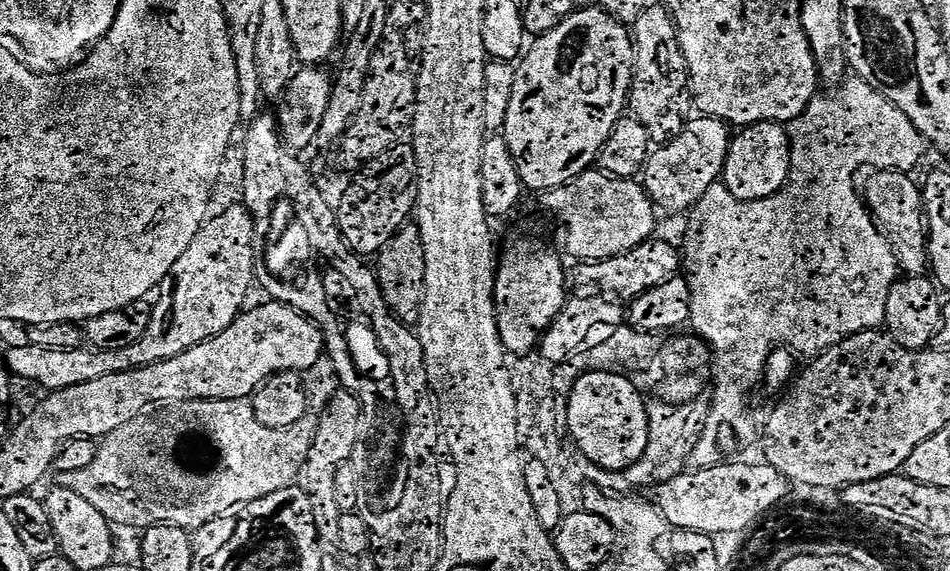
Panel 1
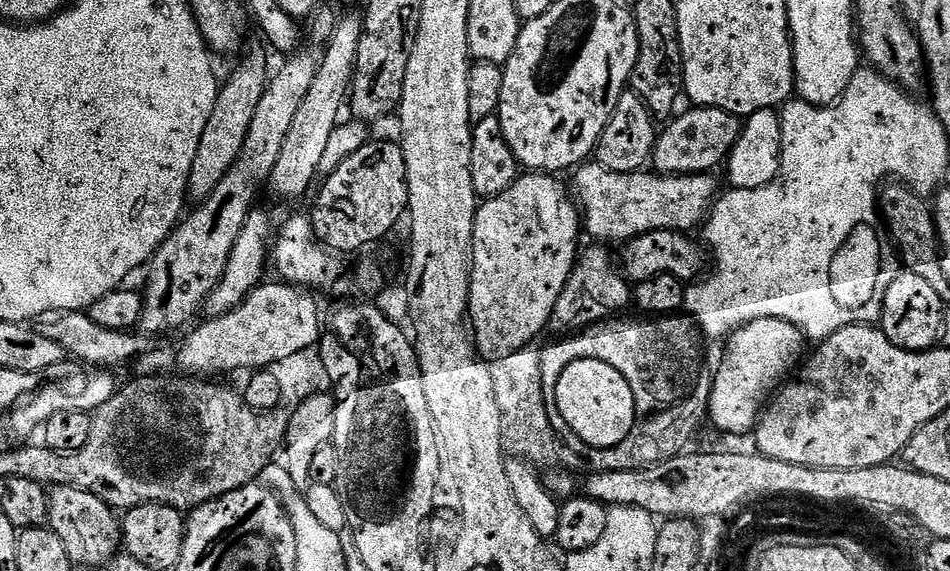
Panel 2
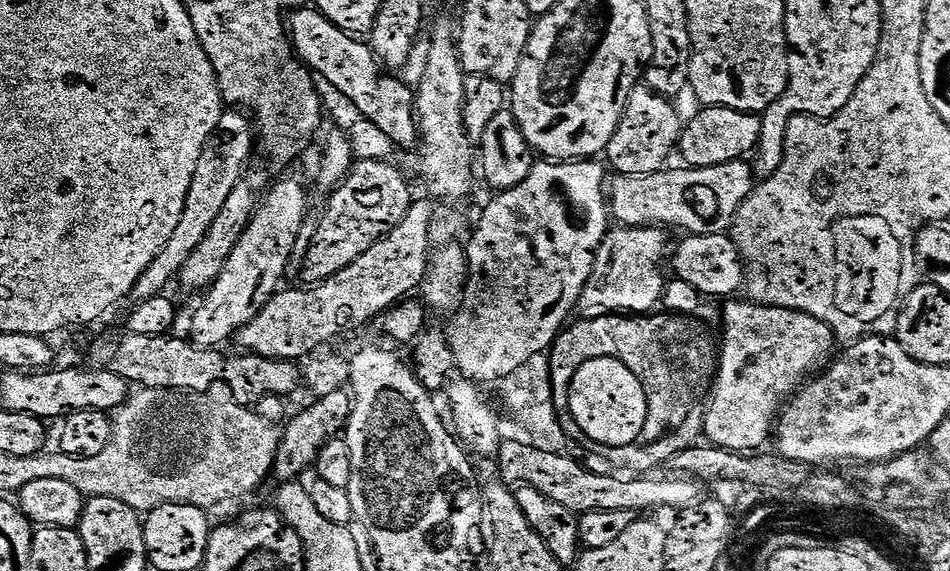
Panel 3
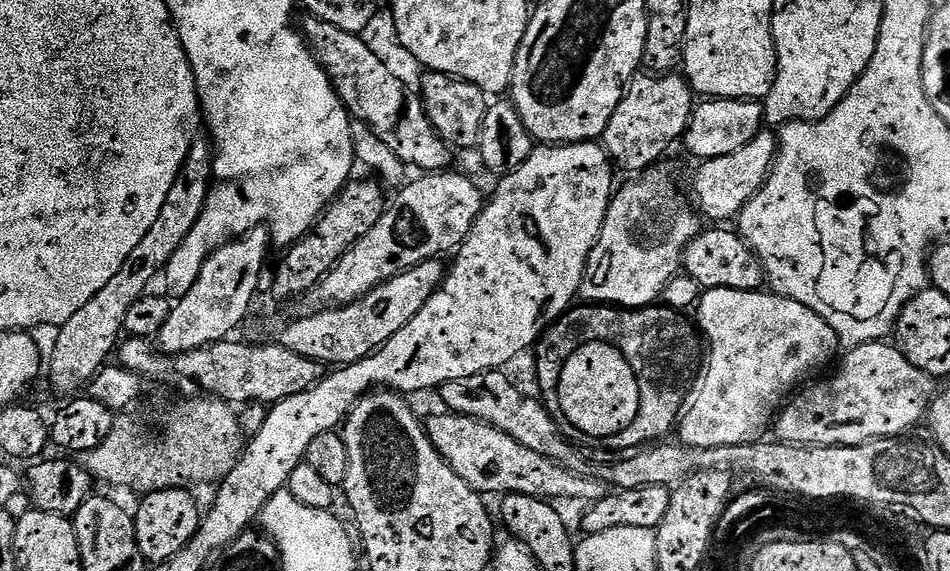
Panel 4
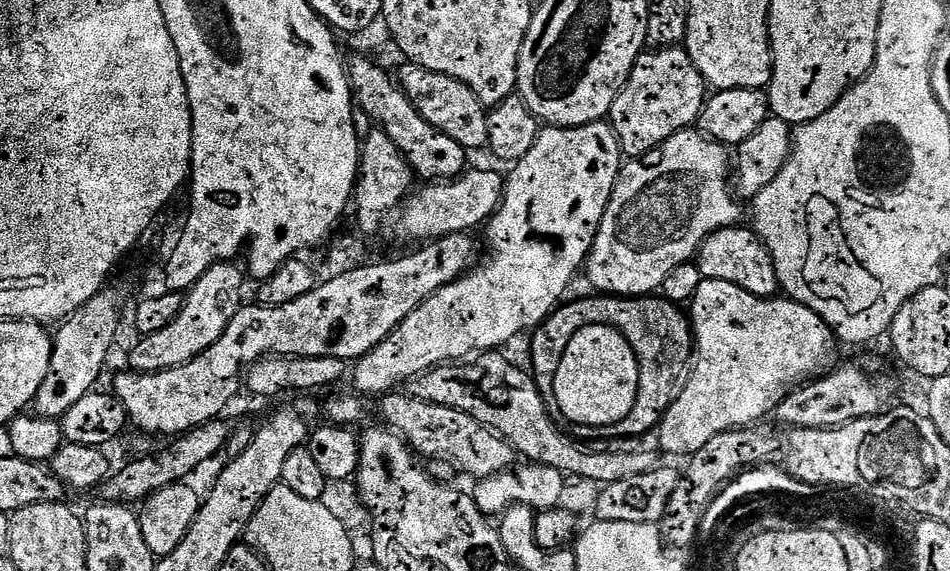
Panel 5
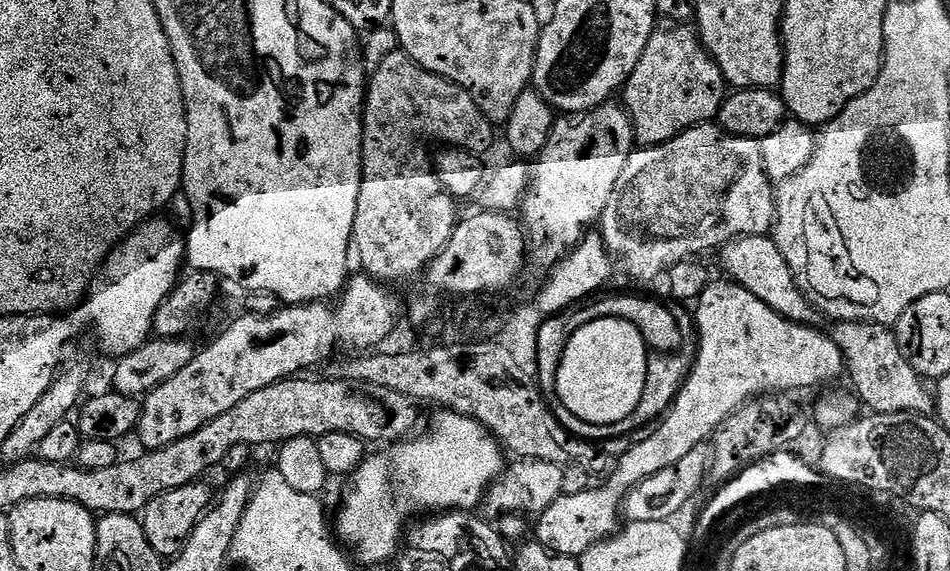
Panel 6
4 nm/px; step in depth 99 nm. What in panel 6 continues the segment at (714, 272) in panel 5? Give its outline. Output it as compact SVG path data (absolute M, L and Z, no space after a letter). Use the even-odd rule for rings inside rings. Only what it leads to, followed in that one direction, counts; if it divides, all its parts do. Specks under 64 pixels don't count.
M771 235L766 236L738 236L735 240L729 240L719 249L720 268L725 277L733 284L740 284L754 298L766 302L770 310L782 314L792 322L807 324L809 326L817 323L818 309L816 305L808 301L802 294L802 290L794 282L794 276L788 263L782 258L782 250L778 250L775 239Z

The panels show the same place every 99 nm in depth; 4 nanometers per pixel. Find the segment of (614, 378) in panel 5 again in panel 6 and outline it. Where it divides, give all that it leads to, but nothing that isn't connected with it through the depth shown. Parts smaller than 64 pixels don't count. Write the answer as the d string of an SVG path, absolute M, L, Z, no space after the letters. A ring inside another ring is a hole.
M618 317L598 318L581 328L573 327L562 345L556 364L556 394L561 404L582 422L596 427L611 429L612 424L632 420L632 414L639 406L647 380L647 366L650 350L645 344L638 326Z

